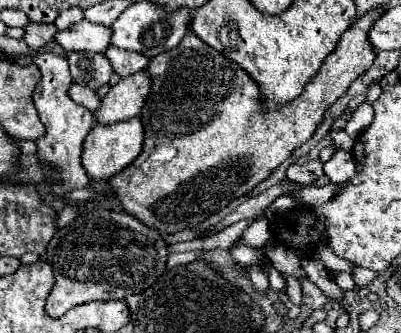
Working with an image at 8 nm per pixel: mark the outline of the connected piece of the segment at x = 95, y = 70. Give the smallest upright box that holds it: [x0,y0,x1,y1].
[68,53,112,89]

